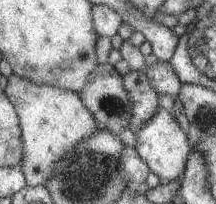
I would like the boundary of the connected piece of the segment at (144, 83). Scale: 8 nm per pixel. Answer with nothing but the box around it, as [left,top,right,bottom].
[122,70,161,133]

